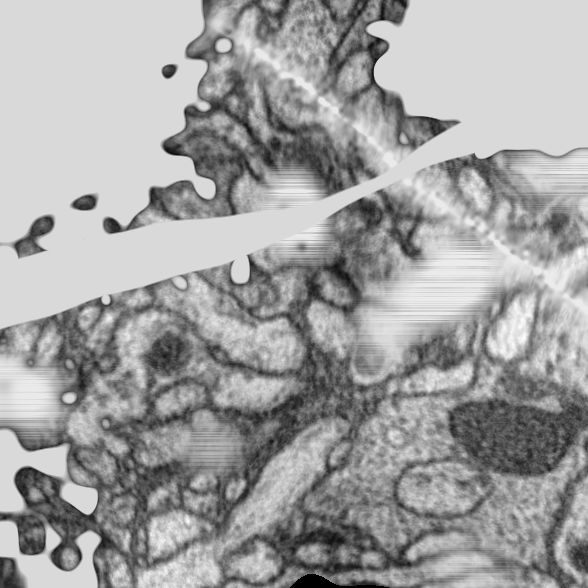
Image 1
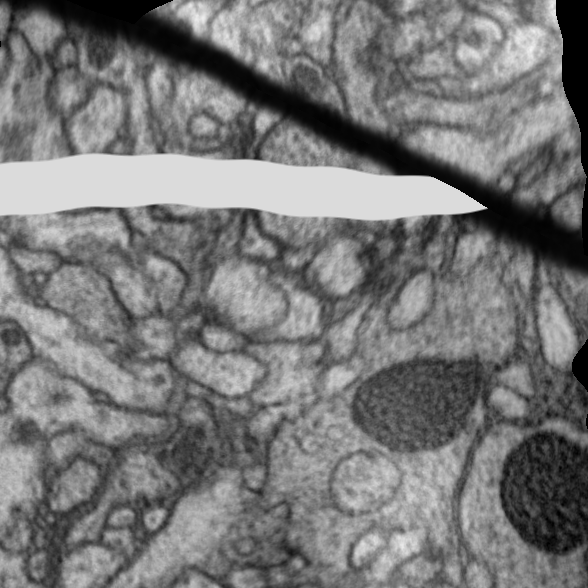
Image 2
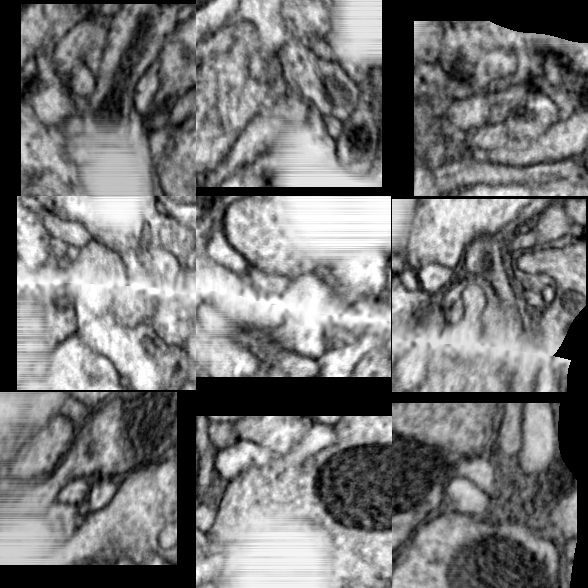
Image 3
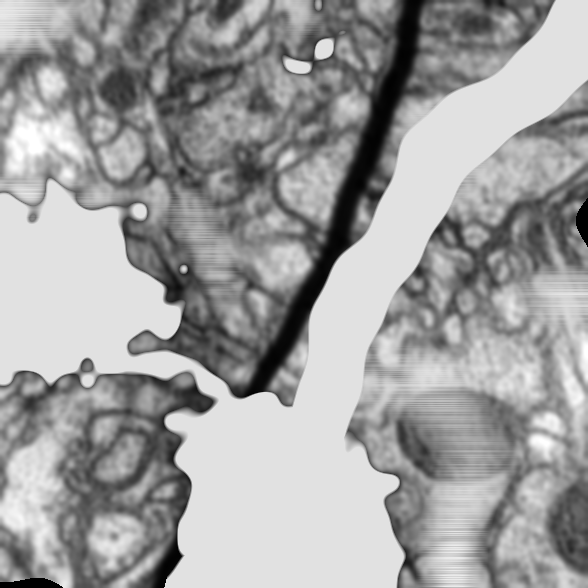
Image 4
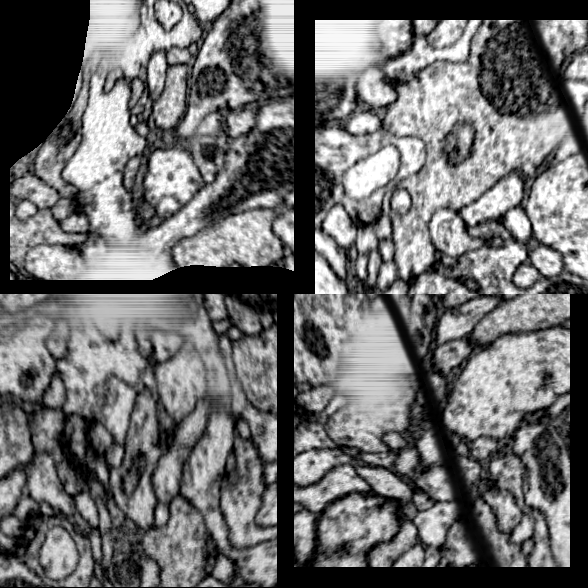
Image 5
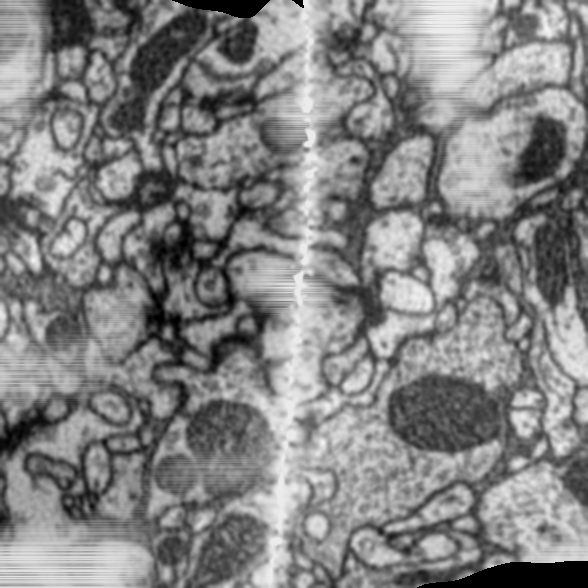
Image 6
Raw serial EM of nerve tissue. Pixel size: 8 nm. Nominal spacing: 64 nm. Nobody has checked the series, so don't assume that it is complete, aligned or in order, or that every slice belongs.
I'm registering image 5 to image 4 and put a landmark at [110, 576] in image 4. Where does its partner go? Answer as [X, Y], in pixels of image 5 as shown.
[170, 213]

